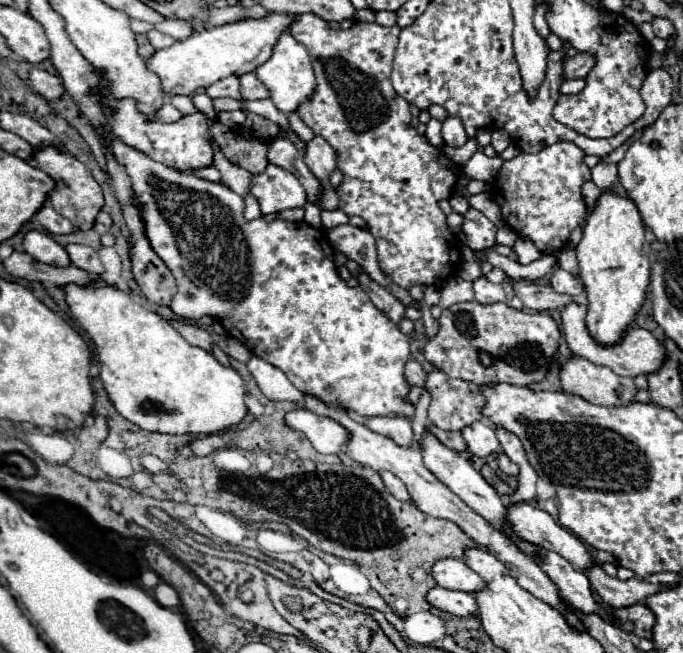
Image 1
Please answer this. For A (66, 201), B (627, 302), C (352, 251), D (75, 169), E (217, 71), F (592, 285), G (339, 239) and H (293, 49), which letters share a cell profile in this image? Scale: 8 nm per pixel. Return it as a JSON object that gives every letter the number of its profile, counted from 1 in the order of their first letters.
{"A":1,"B":2,"C":3,"D":1,"E":4,"F":2,"G":3,"H":5}

